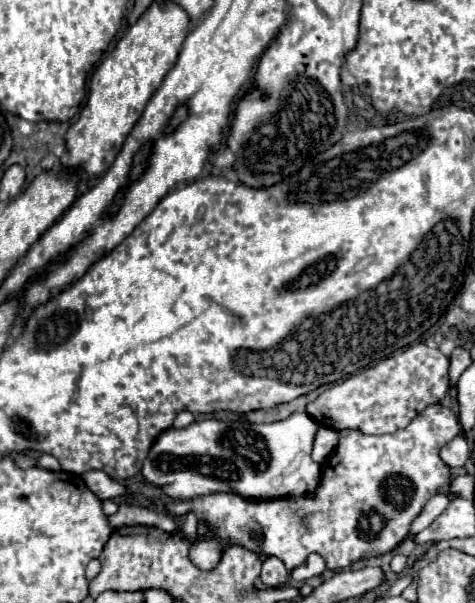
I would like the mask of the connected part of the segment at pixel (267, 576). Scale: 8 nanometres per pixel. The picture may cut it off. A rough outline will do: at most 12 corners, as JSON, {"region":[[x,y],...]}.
{"region":[[266,557],[260,579],[266,587],[284,585],[288,569],[278,557]]}

